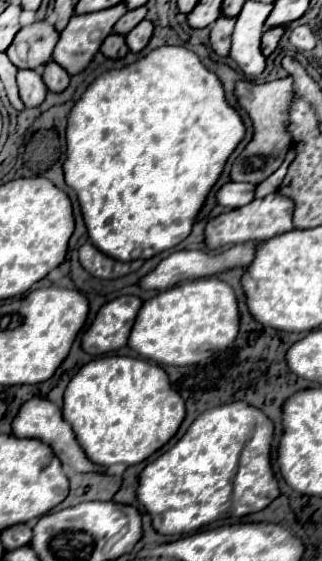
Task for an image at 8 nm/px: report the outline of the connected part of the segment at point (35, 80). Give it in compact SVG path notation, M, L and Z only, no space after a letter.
M19 69L17 71L17 87L25 107L37 107L47 93L47 87L35 69Z

